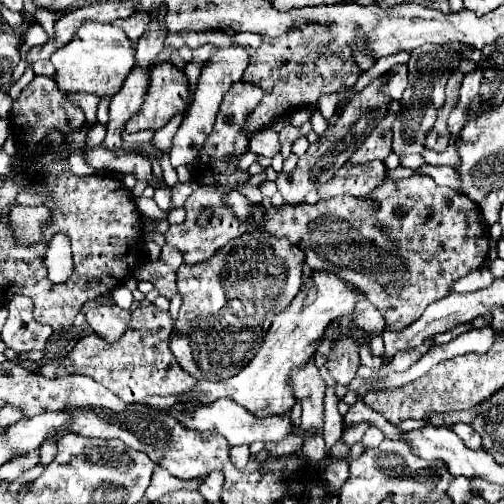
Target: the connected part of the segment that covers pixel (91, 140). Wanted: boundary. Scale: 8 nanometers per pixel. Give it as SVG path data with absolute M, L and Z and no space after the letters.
M95 123L93 127L89 127L89 131L87 131L87 147L101 145L103 139L105 139L105 125Z

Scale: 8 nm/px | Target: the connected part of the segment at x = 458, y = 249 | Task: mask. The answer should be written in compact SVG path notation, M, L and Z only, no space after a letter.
M411 175L407 179L399 179L399 181L387 181L381 187L377 187L375 191L371 191L371 195L367 197L349 197L349 195L339 195L333 199L325 199L319 201L315 205L281 205L281 207L265 207L267 215L267 223L259 223L257 229L259 231L267 231L267 235L279 235L279 237L287 237L291 243L295 243L297 247L303 247L303 255L305 255L305 265L313 271L335 271L335 275L339 275L341 279L347 279L347 283L355 283L355 287L359 287L359 291L363 291L367 295L367 299L379 309L379 313L385 317L387 321L387 329L391 331L401 331L403 327L411 325L415 319L419 319L419 315L425 311L425 307L429 303L433 303L435 299L443 299L445 295L449 295L451 287L455 281L459 281L461 277L465 277L467 273L481 269L487 261L489 255L489 225L485 223L479 205L475 205L473 201L469 201L463 193L457 193L449 187L441 187L437 185L431 177L423 177L423 175Z

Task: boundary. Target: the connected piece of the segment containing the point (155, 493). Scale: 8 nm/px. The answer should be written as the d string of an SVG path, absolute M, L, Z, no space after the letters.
M159 467L151 477L151 483L149 483L147 491L145 491L145 497L149 499L149 503L155 503L163 495L179 491L179 489L197 491L203 481L205 479L175 479L169 471L163 471L163 467Z

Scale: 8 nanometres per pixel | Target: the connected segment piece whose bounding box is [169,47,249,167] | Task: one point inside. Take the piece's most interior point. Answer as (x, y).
(226, 66)

